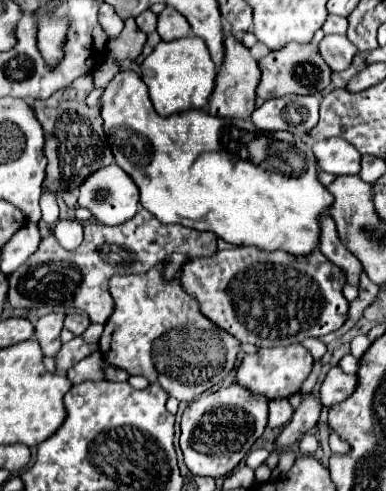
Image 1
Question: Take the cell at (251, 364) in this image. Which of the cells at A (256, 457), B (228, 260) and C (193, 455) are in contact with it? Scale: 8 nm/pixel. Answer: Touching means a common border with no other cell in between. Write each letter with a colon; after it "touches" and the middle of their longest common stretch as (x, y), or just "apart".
A: apart
B: touches (281, 345)
C: touches (251, 392)

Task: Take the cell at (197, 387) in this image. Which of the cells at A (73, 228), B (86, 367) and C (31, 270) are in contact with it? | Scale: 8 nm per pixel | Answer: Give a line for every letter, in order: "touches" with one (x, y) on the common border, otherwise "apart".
A: apart
B: touches (101, 356)
C: touches (123, 274)

